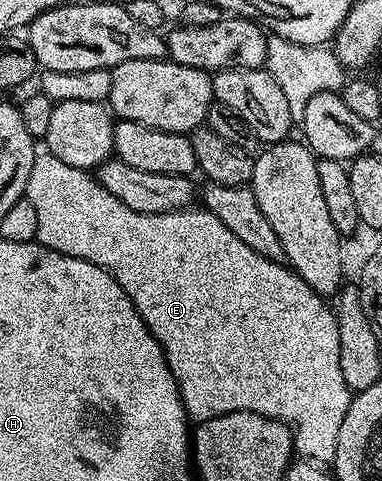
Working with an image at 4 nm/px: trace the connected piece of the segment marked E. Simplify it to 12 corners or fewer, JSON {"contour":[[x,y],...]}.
{"contour":[[36,154],[37,242],[105,269],[188,420],[334,464],[335,312],[206,209]]}

